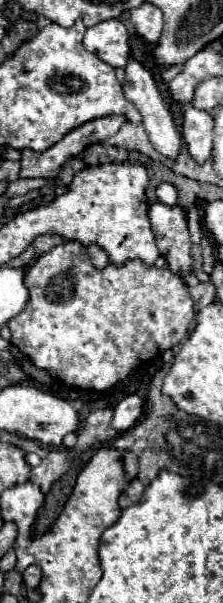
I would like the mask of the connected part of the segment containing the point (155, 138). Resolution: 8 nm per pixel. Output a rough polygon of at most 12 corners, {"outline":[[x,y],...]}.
{"outline":[[128,62],[124,94],[140,110],[154,150],[178,160],[182,134],[140,62]]}

